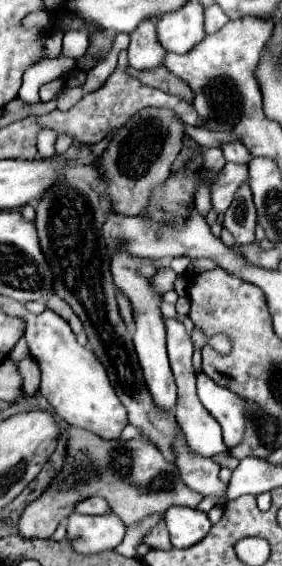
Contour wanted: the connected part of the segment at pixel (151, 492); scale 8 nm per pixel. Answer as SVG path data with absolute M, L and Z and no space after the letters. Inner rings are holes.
M69 428L69 456L61 474L53 484L43 492L41 498L31 502L19 518L19 536L23 538L51 538L61 520L75 512L75 506L91 496L105 498L113 512L123 520L125 526L131 526L145 516L155 512L165 512L171 506L189 506L195 508L201 502L201 494L189 490L179 476L175 464L165 462L161 452L153 448L149 440L103 440L93 432L81 428Z

